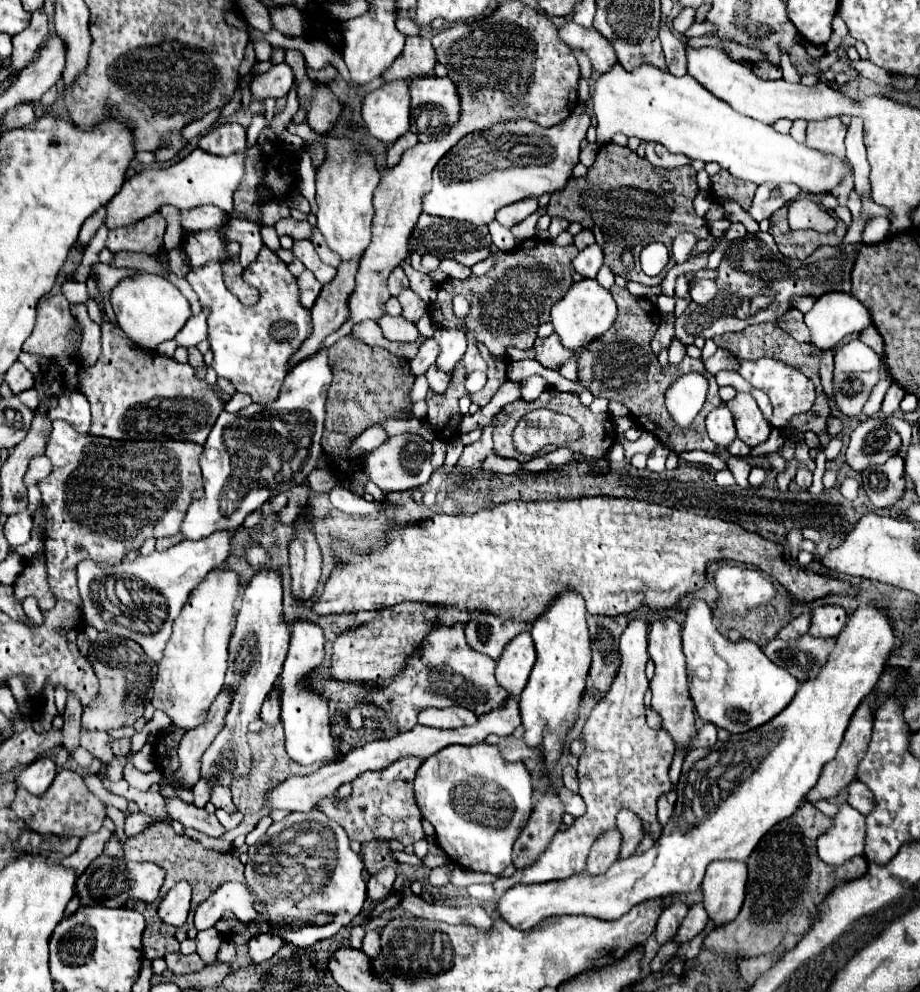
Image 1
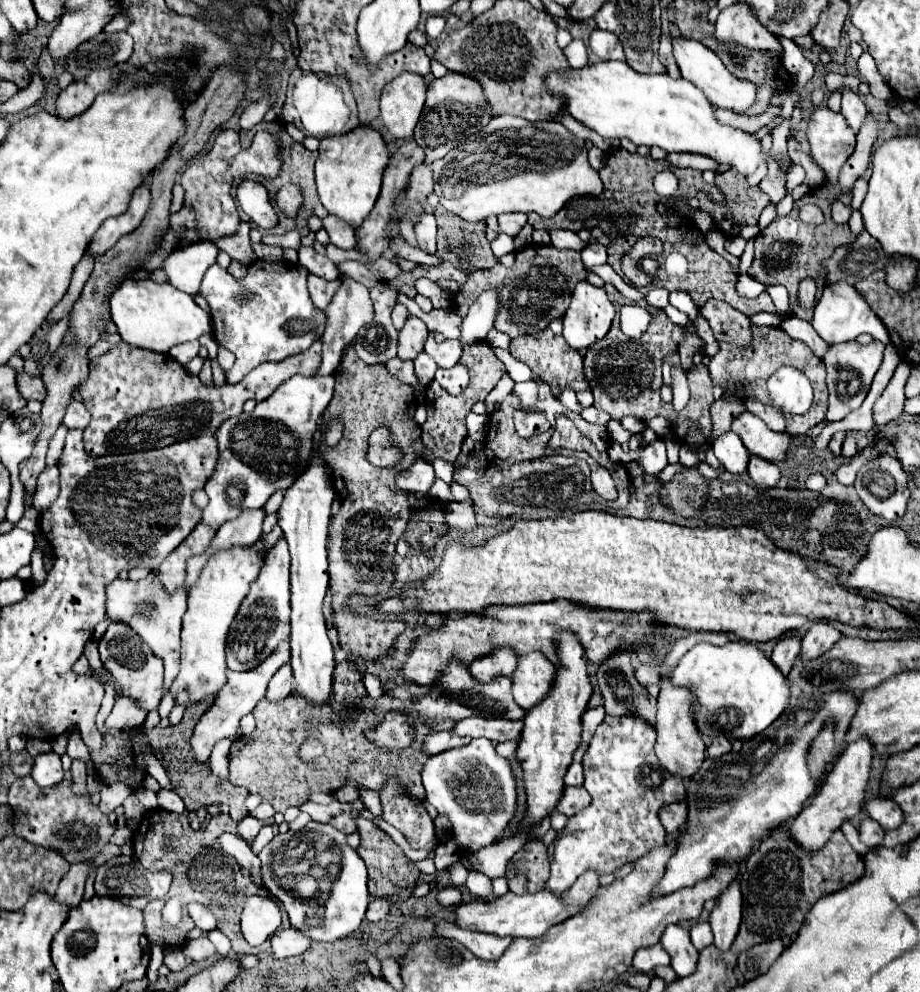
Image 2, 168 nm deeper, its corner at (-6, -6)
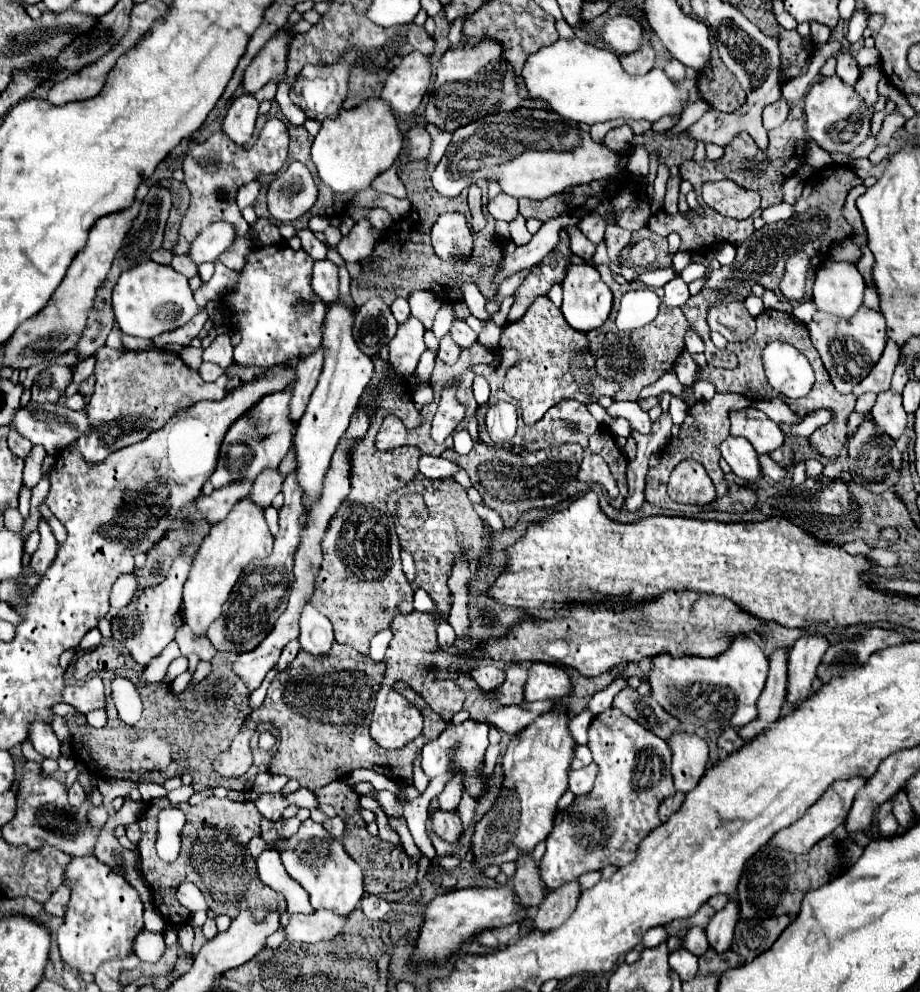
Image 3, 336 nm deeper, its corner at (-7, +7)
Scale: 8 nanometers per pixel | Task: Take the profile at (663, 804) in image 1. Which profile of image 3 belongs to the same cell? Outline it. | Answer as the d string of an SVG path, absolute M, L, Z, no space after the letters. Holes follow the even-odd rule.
M677 792L677 794L671 796L671 798L665 798L665 800L659 804L659 816L661 816L661 820L665 822L671 814L675 814L675 812L681 808L683 800L685 800L685 794L683 794L683 792Z

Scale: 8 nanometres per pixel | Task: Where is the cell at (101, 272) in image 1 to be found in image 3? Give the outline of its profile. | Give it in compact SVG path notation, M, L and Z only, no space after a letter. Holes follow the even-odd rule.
M173 256L171 266L173 266L177 272L181 272L183 276L187 276L187 278L191 278L191 276L197 274L197 266L195 266L187 256Z

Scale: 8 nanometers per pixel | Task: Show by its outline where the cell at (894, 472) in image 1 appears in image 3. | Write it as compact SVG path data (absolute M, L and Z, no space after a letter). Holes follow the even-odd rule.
M863 422L853 438L849 438L849 472L853 480L873 494L885 494L895 486L901 474L901 452L887 434L869 434L869 422Z

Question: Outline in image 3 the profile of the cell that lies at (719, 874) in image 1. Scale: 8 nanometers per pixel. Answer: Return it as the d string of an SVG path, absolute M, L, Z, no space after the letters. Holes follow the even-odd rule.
M729 900L723 910L715 912L715 916L711 918L711 922L705 930L707 938L709 938L709 946L715 948L717 952L729 950L737 922L739 922L739 904L737 904L737 900Z

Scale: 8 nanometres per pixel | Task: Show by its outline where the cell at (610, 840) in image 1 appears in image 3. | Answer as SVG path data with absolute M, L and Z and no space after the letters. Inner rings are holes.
M571 880L563 884L559 890L547 892L545 900L537 906L537 914L533 918L533 924L537 930L553 930L561 926L571 912L575 912L575 906L581 896L581 884L579 880Z

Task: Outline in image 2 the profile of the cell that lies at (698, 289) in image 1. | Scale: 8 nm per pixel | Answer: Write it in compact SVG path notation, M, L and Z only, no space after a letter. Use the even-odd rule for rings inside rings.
M710 299L700 309L700 313L708 319L710 329L718 343L730 343L736 347L750 345L752 341L750 319L744 313L732 309L724 301L714 301L714 299Z

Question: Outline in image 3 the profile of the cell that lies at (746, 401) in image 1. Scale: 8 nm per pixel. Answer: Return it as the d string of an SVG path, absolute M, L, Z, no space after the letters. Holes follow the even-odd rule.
M755 408L731 412L731 434L747 438L759 454L769 454L785 442L779 424L775 424L765 412Z

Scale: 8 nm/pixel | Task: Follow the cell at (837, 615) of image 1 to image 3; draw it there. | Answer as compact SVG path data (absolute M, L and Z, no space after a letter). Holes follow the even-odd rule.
M823 632L803 634L793 648L789 650L789 684L787 684L787 702L799 704L811 694L811 682L815 670L829 646L829 640Z

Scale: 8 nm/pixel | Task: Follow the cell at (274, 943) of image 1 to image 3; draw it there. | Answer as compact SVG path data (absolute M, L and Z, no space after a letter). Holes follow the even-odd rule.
M315 910L313 914L291 914L289 922L279 928L279 932L291 942L317 944L329 940L341 932L345 924L343 916L329 910Z

